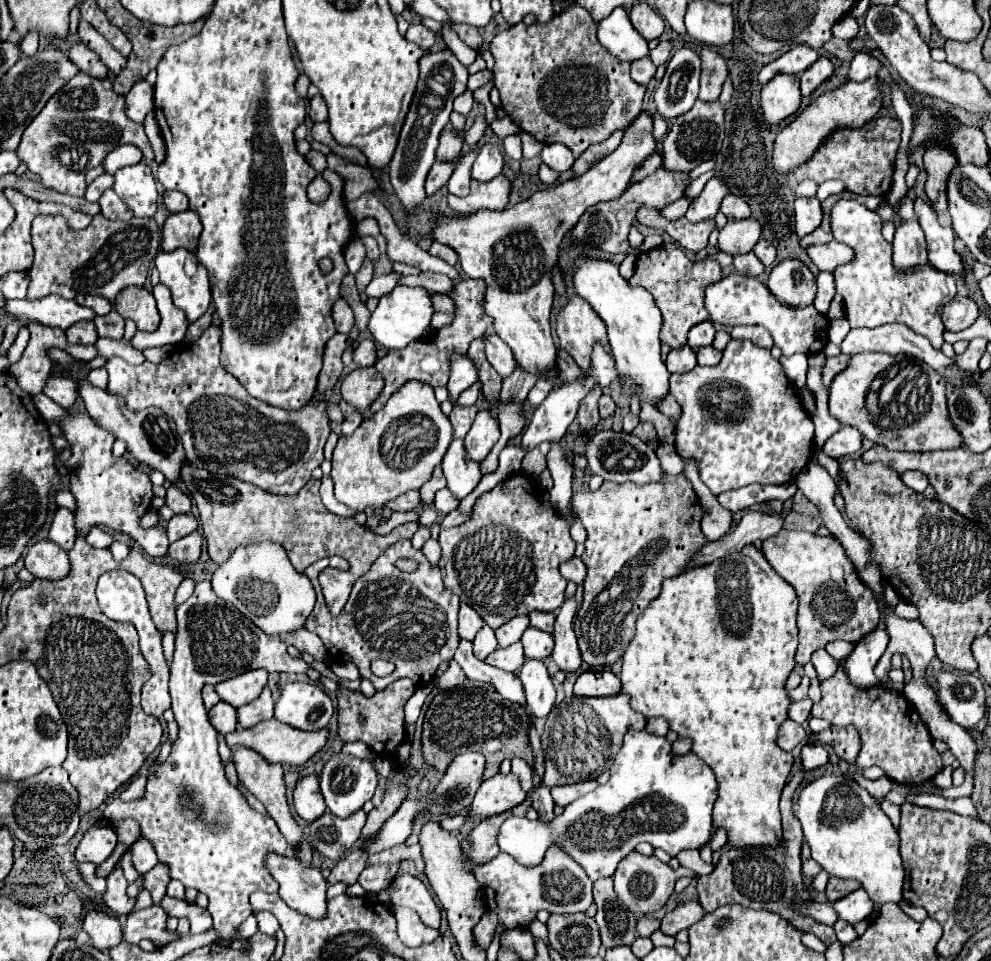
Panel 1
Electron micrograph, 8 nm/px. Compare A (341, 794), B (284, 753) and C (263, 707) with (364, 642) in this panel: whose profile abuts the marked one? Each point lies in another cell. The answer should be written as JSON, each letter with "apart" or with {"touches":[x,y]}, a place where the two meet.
{"A":"apart","B":"apart","C":"apart"}

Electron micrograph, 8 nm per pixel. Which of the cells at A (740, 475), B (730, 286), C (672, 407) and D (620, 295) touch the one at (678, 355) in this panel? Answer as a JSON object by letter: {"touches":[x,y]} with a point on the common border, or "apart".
{"A":{"touches":[685,371]},"B":"apart","C":"apart","D":{"touches":[666,368]}}

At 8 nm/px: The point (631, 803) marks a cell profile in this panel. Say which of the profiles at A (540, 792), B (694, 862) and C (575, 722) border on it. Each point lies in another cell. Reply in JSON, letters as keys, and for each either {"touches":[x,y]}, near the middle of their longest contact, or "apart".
{"A":{"touches":[546,820]},"B":{"touches":[687,848]},"C":{"touches":[618,750]}}

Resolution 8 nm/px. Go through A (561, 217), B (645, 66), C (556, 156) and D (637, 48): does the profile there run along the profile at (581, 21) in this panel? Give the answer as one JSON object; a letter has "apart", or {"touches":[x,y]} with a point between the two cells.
{"A":{"touches":[632,121]},"B":{"touches":[632,78]},"C":{"touches":[564,145]},"D":{"touches":[606,48]}}

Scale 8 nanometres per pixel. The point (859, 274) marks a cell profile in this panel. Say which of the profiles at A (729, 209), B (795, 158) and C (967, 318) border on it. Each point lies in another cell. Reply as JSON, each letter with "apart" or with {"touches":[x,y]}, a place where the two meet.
{"A":"apart","B":"apart","C":{"touches":[942,312]}}

